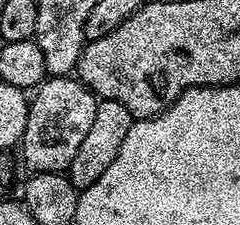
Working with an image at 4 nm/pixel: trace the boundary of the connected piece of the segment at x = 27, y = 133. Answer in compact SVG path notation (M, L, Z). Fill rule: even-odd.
M76 76L46 77L29 98L27 124L19 143L26 171L38 174L68 171L71 160L75 160L75 152L79 152L79 144L83 144L95 120L98 101L97 95Z

